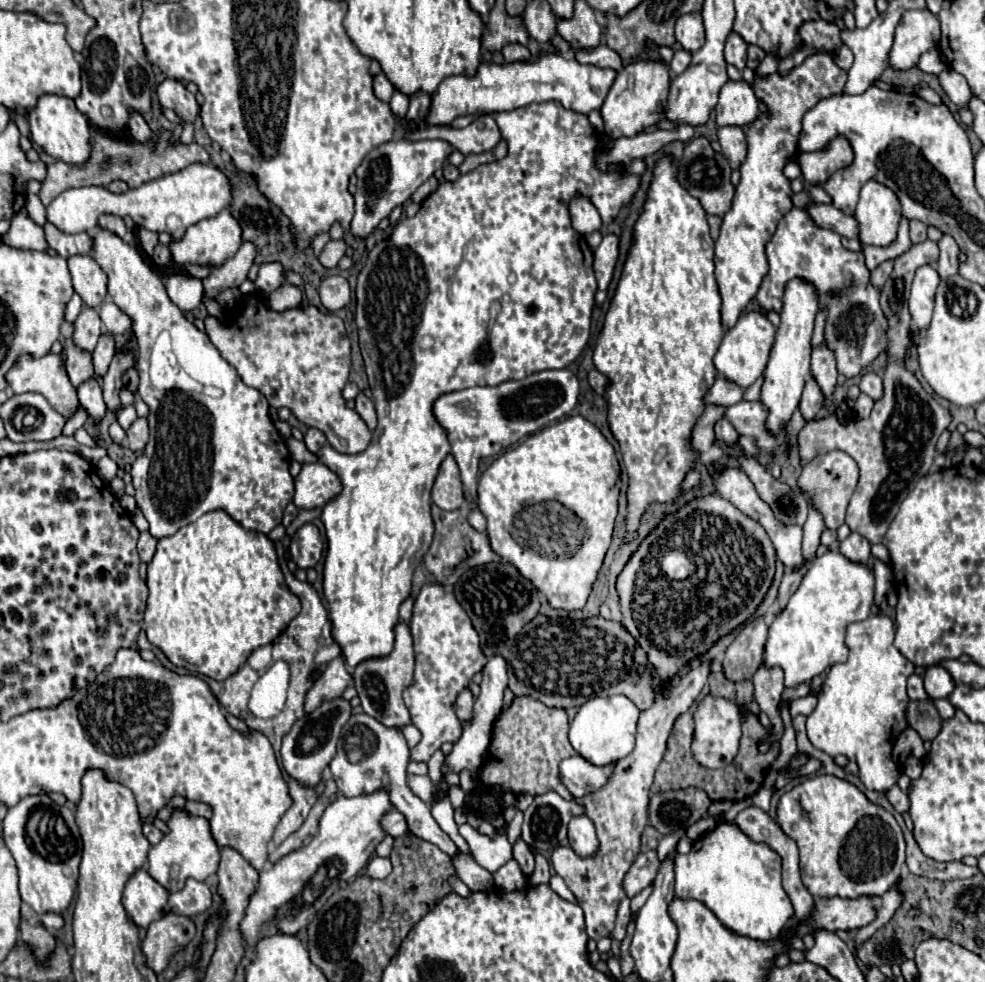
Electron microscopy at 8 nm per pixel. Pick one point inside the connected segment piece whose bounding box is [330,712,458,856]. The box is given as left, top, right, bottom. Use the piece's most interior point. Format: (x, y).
(369, 757)

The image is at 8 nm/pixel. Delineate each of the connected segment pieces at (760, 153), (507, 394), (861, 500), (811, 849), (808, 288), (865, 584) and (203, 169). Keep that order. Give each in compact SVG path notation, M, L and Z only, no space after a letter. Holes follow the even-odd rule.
M830 52L808 56L808 60L804 60L800 68L792 68L788 76L780 76L778 72L768 76L754 74L754 92L758 100L766 104L768 112L746 126L748 156L740 164L740 182L732 198L732 208L722 218L714 252L716 280L722 296L722 324L726 328L736 324L746 304L756 296L760 282L768 272L764 246L774 236L782 216L792 210L792 190L790 180L784 176L784 166L798 154L802 116L820 100L842 94L846 78L846 70L836 66Z
M568 368L540 370L540 372L534 372L532 376L528 376L524 380L508 380L508 382L502 382L498 386L476 386L476 388L466 388L466 390L450 392L450 394L440 396L434 404L434 416L448 432L448 440L452 444L452 454L454 454L458 466L460 466L462 488L464 488L466 502L476 502L474 474L478 472L480 458L498 454L504 448L516 444L522 436L532 434L532 432L544 428L544 426L548 426L548 422L560 420L562 416L572 412L576 402L578 402L578 378Z
M926 240L922 244L912 246L908 252L904 252L902 256L898 256L894 260L894 270L890 274L890 278L886 280L886 284L880 288L880 306L884 308L884 314L888 316L888 352L886 352L886 370L882 376L884 382L884 394L880 400L874 402L874 408L870 412L870 418L862 420L846 420L840 422L838 418L818 418L818 420L808 420L804 424L804 428L798 434L798 448L800 448L800 464L808 464L812 458L830 452L830 450L842 450L846 454L850 454L858 468L860 468L860 482L856 486L856 492L850 498L848 504L848 514L846 514L846 524L850 526L852 532L862 534L864 538L868 538L872 544L882 542L888 524L894 520L902 500L908 496L908 492L916 486L916 482L928 474L934 458L936 458L936 442L940 438L940 434L950 426L952 422L952 414L948 408L940 406L934 396L930 396L922 384L918 382L918 378L906 370L906 360L908 360L908 352L912 350L912 338L908 332L908 324L910 324L910 312L908 312L908 296L910 296L910 284L914 278L914 272L918 266L922 264L936 264L938 260L938 244L932 240Z
M818 774L802 780L778 802L776 822L800 848L802 882L812 896L882 896L904 866L904 836L894 816L872 804L848 780ZM892 838L892 842L890 842Z
M792 278L786 284L784 290L784 306L782 306L782 322L776 332L774 346L770 350L770 360L764 372L764 384L760 392L760 400L768 408L768 430L772 434L778 434L778 430L788 424L792 412L796 410L804 382L810 374L810 352L812 352L812 330L814 330L814 318L818 312L818 292L814 284L808 284L808 280Z
M826 552L810 564L788 606L774 618L764 648L764 664L768 668L780 666L786 676L786 686L798 686L810 682L828 666L844 662L848 656L848 646L844 642L846 626L866 620L872 600L872 568L868 564L856 564L840 552Z
M190 164L180 172L160 176L124 194L112 194L106 188L92 188L92 186L66 190L46 206L46 220L64 234L78 234L78 232L94 232L98 218L102 214L114 214L120 218L128 214L138 226L144 226L146 230L158 234L168 232L174 240L180 240L188 226L198 224L204 218L216 216L220 210L228 208L228 204L232 204L230 178L212 164Z

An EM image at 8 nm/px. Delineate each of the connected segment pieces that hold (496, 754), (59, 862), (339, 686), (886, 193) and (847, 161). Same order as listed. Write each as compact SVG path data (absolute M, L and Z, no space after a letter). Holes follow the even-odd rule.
M522 696L512 702L512 706L502 712L494 722L494 734L490 742L490 750L476 774L480 794L478 814L486 812L500 812L500 804L496 800L496 792L510 790L516 796L520 794L546 794L550 790L558 792L564 800L570 800L572 794L562 786L558 780L558 764L562 758L574 756L576 750L568 742L568 718L564 710L548 708L546 704ZM486 788L492 788L486 792Z
M28 796L20 800L14 808L8 810L4 818L4 844L14 856L18 878L20 878L20 896L36 914L46 912L64 912L76 892L78 866L82 858L82 838L74 822L74 814L66 806L56 806L48 796ZM34 810L48 812L48 836L52 838L52 854L38 854L26 838L26 822Z
M338 656L338 658L330 660L330 662L326 664L326 668L322 670L320 678L318 678L318 680L314 682L314 686L308 690L304 710L306 710L306 712L312 712L314 708L320 706L322 700L330 700L330 698L342 696L342 692L346 690L346 686L348 686L350 680L352 680L352 676L350 676L348 670L346 670L344 658Z
M868 180L860 190L860 200L854 216L860 224L862 244L890 246L896 240L902 212L896 194L888 186L876 180Z
M836 136L828 142L828 148L822 148L820 152L802 152L798 164L808 186L822 186L832 176L832 172L850 166L852 160L852 146L848 140L844 140L844 136Z

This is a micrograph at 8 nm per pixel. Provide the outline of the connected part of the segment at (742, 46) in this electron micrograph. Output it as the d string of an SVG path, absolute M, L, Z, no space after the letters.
M730 32L728 40L726 40L726 48L724 48L726 62L736 66L738 70L744 70L744 66L746 66L746 48L748 48L748 44L744 40L740 40L740 36L736 36L736 32Z

